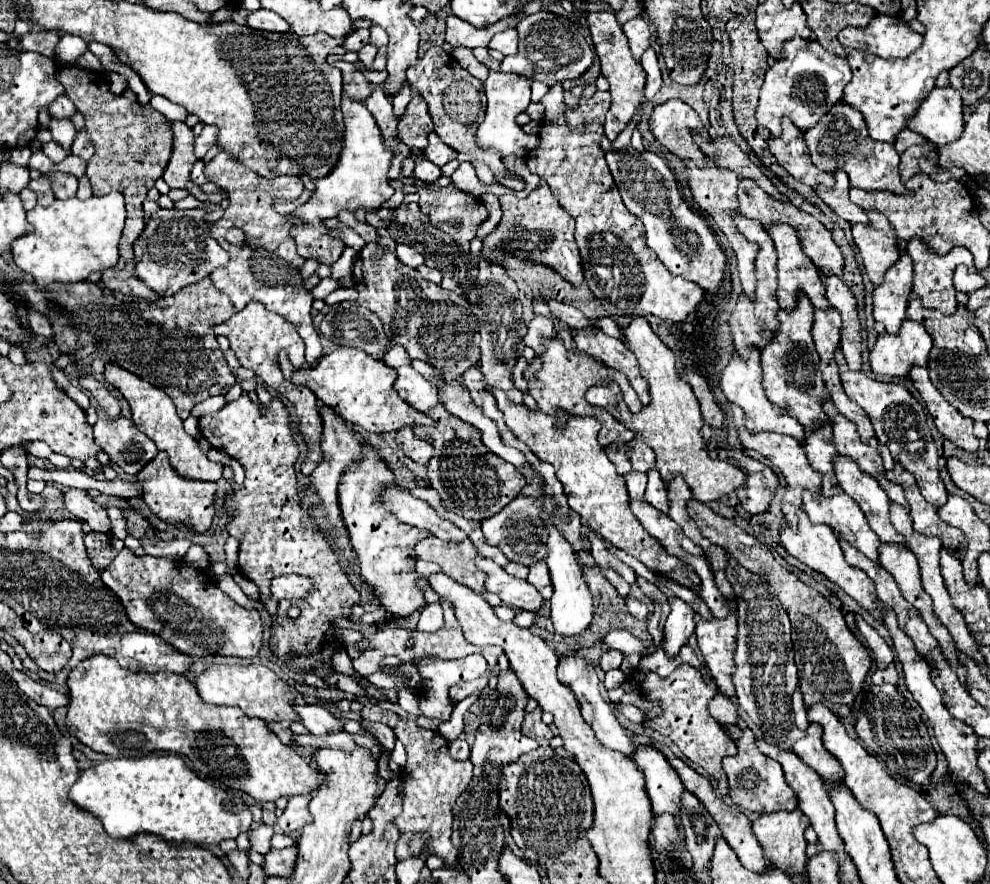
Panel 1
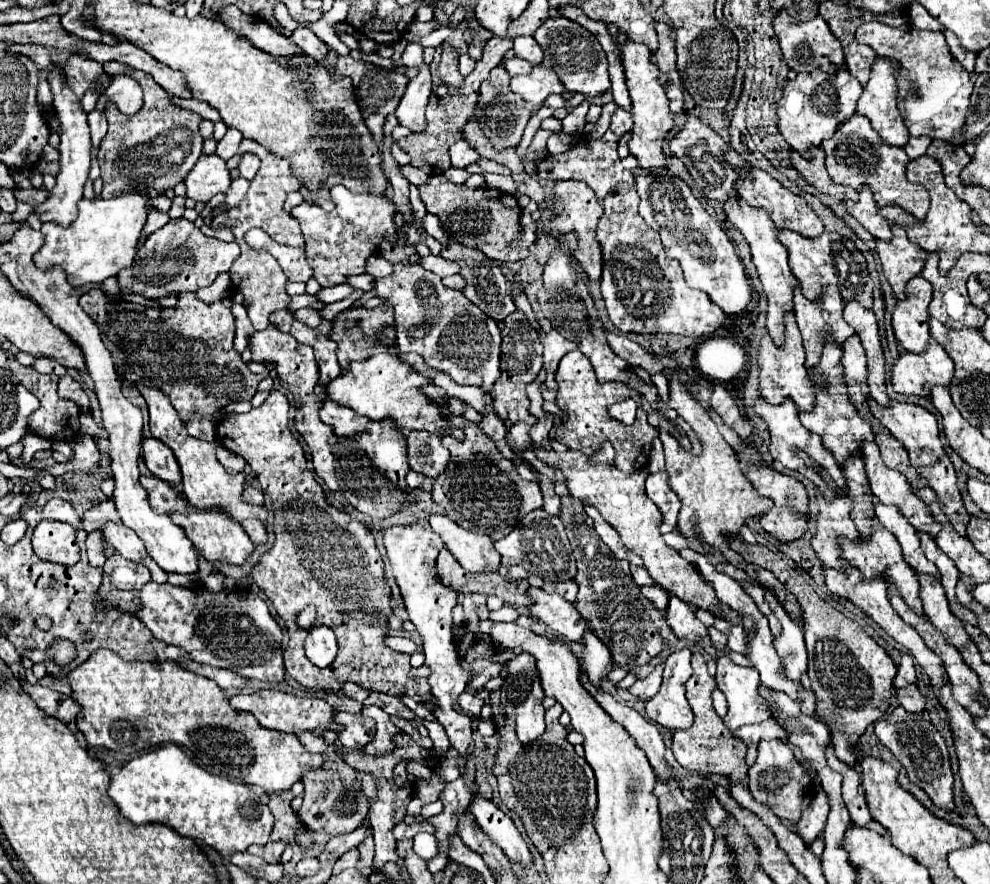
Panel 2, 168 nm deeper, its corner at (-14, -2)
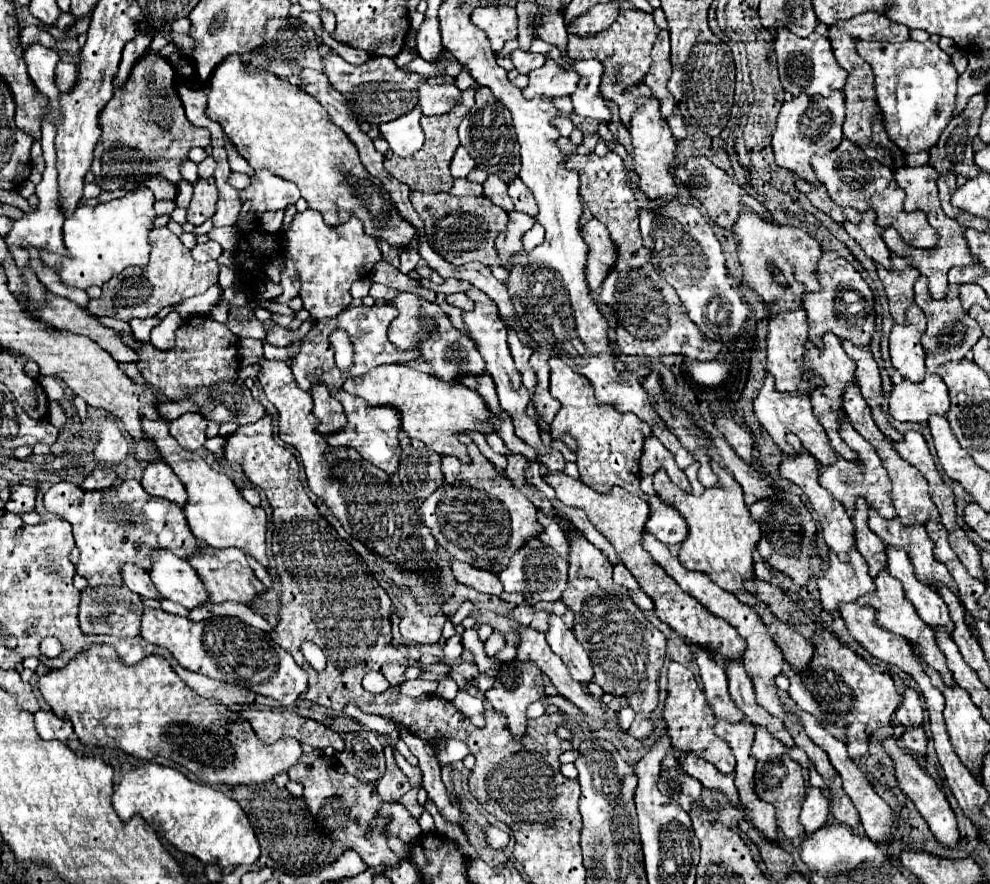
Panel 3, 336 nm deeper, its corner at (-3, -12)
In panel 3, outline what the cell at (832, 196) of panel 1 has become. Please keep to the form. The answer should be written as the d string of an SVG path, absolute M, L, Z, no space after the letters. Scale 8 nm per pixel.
M863 211L861 213L861 223L843 223L843 229L861 245L861 249L871 257L875 263L883 267L891 267L889 263L889 249L881 239L879 225L875 223L875 213L873 211Z

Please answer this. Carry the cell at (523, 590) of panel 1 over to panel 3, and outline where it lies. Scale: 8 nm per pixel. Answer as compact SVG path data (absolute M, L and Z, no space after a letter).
M555 613L549 615L549 629L545 631L547 643L551 649L565 661L567 669L571 671L571 677L579 683L589 683L593 679L591 661L585 653L583 645L575 639L573 631L563 623L563 619Z

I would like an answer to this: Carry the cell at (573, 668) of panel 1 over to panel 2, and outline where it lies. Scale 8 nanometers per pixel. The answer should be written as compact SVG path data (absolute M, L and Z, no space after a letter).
M586 631L586 635L584 635L582 651L584 651L584 655L582 655L582 671L586 671L590 681L596 687L600 687L600 679L606 677L606 671L610 667L610 651L590 631Z

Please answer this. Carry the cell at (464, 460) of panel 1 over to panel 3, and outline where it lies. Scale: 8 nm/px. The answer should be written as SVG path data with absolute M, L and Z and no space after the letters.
M477 447L471 451L471 463L463 463L457 457L443 457L443 475L445 483L439 491L433 491L427 501L419 501L419 513L437 543L447 549L453 559L497 573L509 563L511 555L527 537L543 531L535 517L535 505L521 495Z

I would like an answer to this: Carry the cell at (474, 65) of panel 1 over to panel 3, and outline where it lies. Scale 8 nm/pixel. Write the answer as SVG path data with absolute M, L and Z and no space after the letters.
M479 87L475 95L475 105L467 113L467 117L459 125L459 139L461 145L469 151L475 159L477 167L485 173L497 173L505 183L517 177L519 173L519 143L515 135L515 127L511 121L511 113L487 87Z

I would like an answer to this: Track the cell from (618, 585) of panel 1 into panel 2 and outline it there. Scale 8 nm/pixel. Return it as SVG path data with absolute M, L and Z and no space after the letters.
M630 565L630 569L632 569L632 577L634 577L634 581L636 581L636 585L638 585L638 587L642 587L642 585L652 585L652 583L654 583L654 581L652 581L652 577L648 575L648 571L646 571L644 567Z

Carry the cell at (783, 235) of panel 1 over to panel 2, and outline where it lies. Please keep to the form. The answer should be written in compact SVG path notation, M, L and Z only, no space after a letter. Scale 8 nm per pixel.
M830 285L824 289L822 297L818 301L808 301L804 295L802 295L802 289L798 287L796 289L796 295L794 295L794 313L796 313L796 323L800 327L800 333L804 337L804 349L806 349L806 369L810 373L810 377L814 377L814 381L818 385L822 385L822 377L818 377L818 373L814 373L814 365L818 365L820 361L820 355L822 355L822 345L826 345L828 341L834 341L836 345L844 345L848 337L854 335L854 329L850 325L846 325L846 321L842 319L842 309L844 309L844 303L842 303L842 297L836 289L836 285Z

